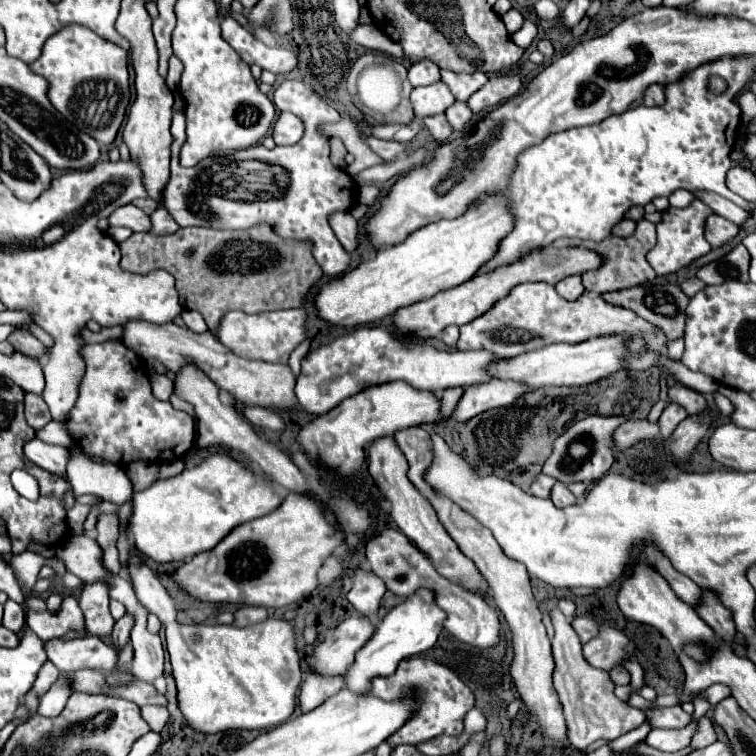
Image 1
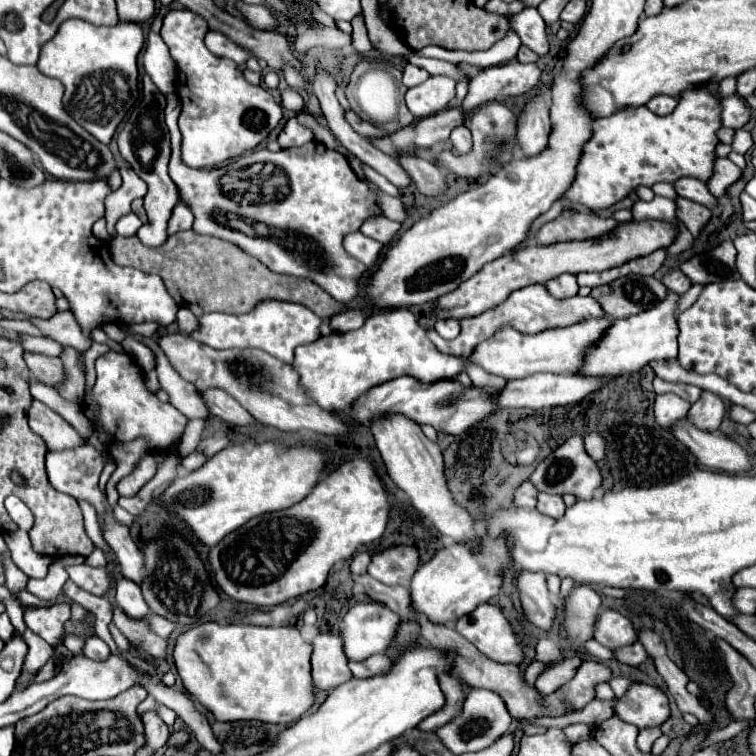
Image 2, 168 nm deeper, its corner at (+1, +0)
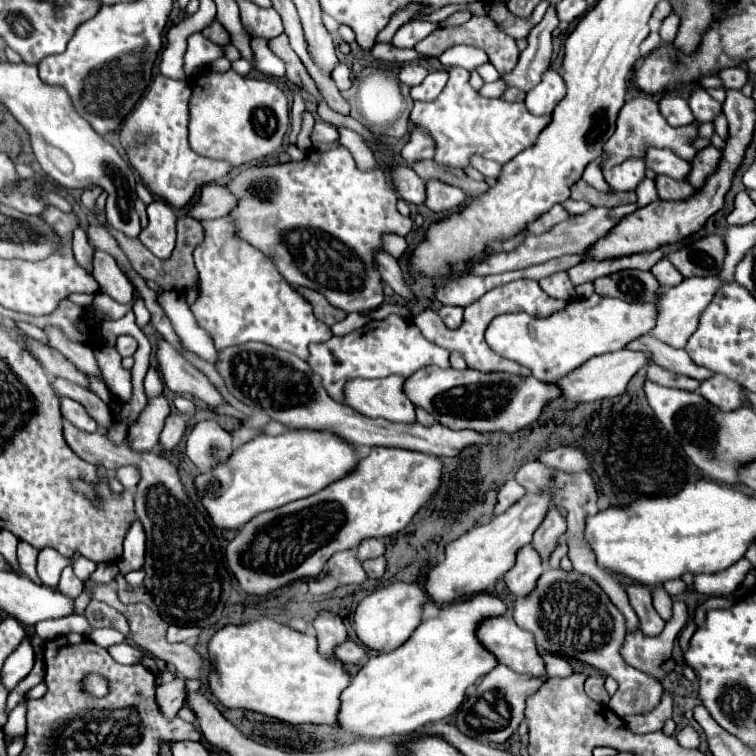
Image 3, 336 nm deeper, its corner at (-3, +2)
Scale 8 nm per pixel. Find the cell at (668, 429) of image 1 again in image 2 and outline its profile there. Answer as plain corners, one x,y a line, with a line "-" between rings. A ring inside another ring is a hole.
678,419
674,425
668,427
668,431
682,445
686,445
708,469
726,473
744,473
754,463
742,445
718,433
694,429
694,425
690,425
688,419

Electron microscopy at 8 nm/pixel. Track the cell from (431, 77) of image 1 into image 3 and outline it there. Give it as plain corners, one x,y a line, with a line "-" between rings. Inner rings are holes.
406,63
402,67
402,71
400,71
400,83
408,85
408,87
414,87
414,85
422,83
426,75
428,75
428,71
422,65
418,65
418,63

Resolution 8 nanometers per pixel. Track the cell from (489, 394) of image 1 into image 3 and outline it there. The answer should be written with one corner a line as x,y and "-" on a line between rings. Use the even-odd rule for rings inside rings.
622,349
622,351
614,351
614,353
606,353
606,355
598,355
598,357
590,359
588,363
578,367
578,371
572,371
570,375
562,377
562,381
556,381
556,385
562,389
562,397
566,397
570,401
596,401
596,399
604,399
604,397
616,397
616,395
624,393
628,381
634,377
634,373
648,363
650,363
648,353

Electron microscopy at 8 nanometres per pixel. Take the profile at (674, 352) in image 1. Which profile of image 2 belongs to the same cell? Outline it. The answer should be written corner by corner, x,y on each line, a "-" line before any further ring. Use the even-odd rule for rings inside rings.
694,284
690,290
680,297
677,303
676,315
680,314
681,310
688,309
696,302
696,299
698,299
698,295
701,293
703,287
703,285

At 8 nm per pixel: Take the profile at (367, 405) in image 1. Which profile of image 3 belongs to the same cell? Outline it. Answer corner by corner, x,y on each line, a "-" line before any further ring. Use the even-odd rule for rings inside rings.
424,367
410,375
404,383
404,391
416,407
426,409
438,423
450,429
474,429
474,431
500,431
516,433
534,423
544,405
556,401
562,393
554,383
538,381
534,375
520,377
512,373
482,373
476,369
456,371
452,367

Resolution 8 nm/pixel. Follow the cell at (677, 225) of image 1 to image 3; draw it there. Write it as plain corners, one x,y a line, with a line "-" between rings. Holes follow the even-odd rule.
642,179
636,187
636,195
638,195
638,205
644,207
646,203
652,203
654,199
658,199
658,193
656,193
656,187
654,187
654,181
652,179

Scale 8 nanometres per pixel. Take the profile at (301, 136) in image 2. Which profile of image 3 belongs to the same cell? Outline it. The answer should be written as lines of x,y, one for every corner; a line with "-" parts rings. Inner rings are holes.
318,121
314,125
314,133
312,133
312,141
322,141
322,143
334,143
338,141
340,135
338,135
338,129
330,123
324,123
324,121

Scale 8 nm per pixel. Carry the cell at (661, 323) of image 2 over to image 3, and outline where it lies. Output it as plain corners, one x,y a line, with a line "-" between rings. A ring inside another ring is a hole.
708,275
708,277
688,277
680,285
668,289
666,295
662,297
662,315
658,315
658,323
652,331
652,335
662,339
664,343
670,343
672,347
682,349
686,345
688,337
696,331
702,311
710,305
710,301
714,299
716,291
722,285
726,285
726,281
720,279
720,275

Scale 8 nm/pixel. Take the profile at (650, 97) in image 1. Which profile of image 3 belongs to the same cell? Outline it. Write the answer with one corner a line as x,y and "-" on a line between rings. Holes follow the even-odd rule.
678,95
662,97
658,103
660,103
660,113
672,127
684,127
684,125
690,125
696,121
688,107
688,101

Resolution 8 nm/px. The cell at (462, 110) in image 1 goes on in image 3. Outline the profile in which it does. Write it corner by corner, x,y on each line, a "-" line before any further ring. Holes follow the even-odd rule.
474,157
472,159
472,167
478,169
484,177
488,179
498,179
500,177
500,171
502,171
502,165
496,163
496,161
486,161
486,159
478,159

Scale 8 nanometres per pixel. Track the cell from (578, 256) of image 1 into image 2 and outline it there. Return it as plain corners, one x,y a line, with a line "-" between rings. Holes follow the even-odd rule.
630,221
622,223
620,229
614,233
608,233
606,237
598,237
594,241
566,241
566,243
554,243
554,245
528,245
524,249
506,251
496,261
490,261
484,265
484,269
458,285
458,289
438,297
432,311
438,319
466,319
466,317
478,317
480,313
492,309
494,305
504,303
512,291
522,289
530,283
546,283
562,273
584,273
584,271
606,271
610,267
624,265
632,257
642,257
646,253
652,253
658,247
668,247
674,239
674,229
666,223
656,221

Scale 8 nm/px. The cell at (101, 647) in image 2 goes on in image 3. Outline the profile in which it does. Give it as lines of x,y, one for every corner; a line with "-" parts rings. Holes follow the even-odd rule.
120,643
120,645
114,645
108,649
108,653
122,665
134,665
134,663
140,663
148,653
130,645
130,643

